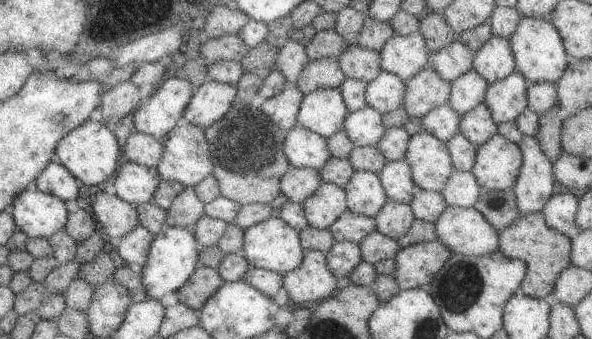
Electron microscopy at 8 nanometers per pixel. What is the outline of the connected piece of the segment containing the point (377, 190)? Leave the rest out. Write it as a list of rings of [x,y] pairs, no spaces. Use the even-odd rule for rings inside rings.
[[[356,170],[343,188],[345,206],[355,214],[373,217],[387,200],[378,176],[366,170]]]

